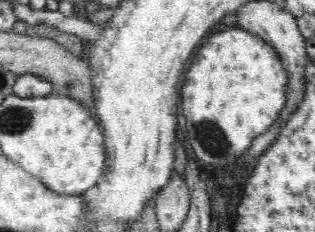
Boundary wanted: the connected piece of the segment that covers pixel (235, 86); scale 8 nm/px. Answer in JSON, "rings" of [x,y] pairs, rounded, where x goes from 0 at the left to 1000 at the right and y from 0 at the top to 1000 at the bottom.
{"rings":[[[759,112],[673,151],[619,233],[619,259],[575,379],[581,491],[594,509],[590,560],[600,569],[597,612],[619,672],[648,703],[702,724],[740,707],[797,608],[841,569],[883,504],[905,440],[905,358],[908,319],[883,233],[825,155]]]}

